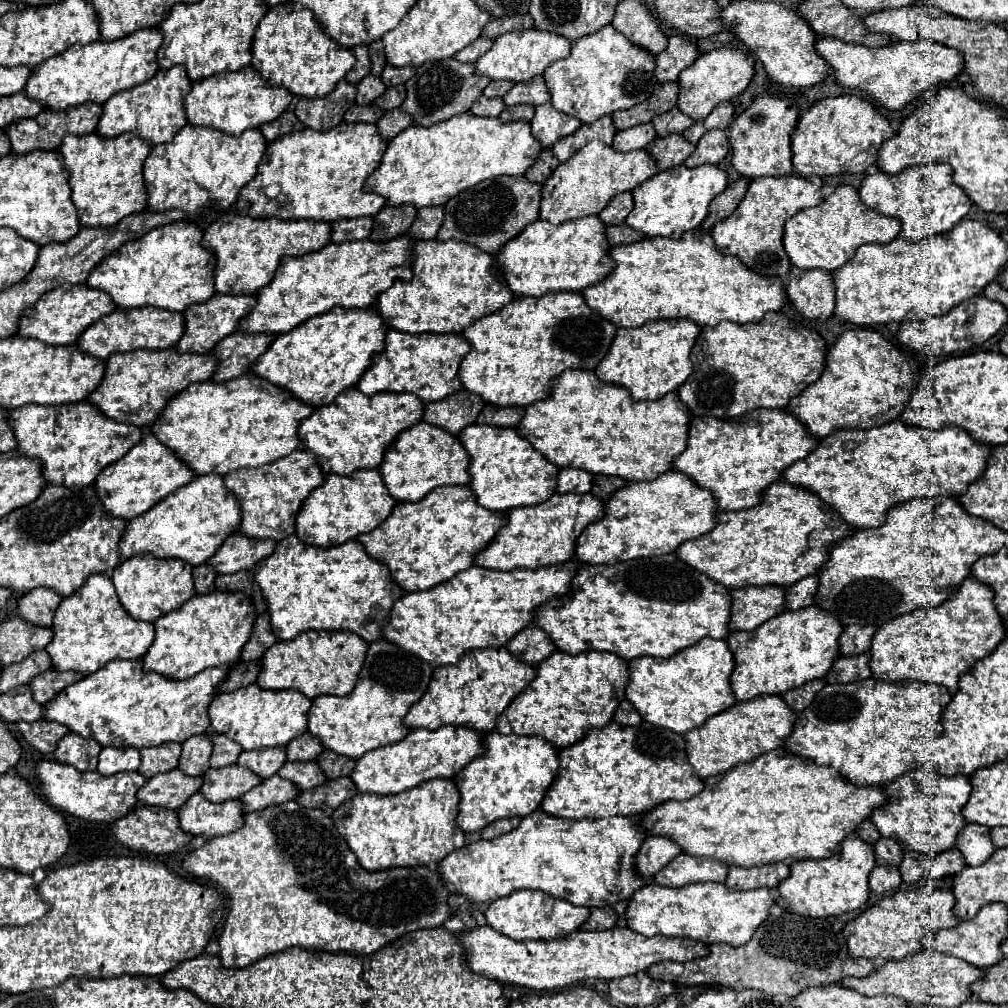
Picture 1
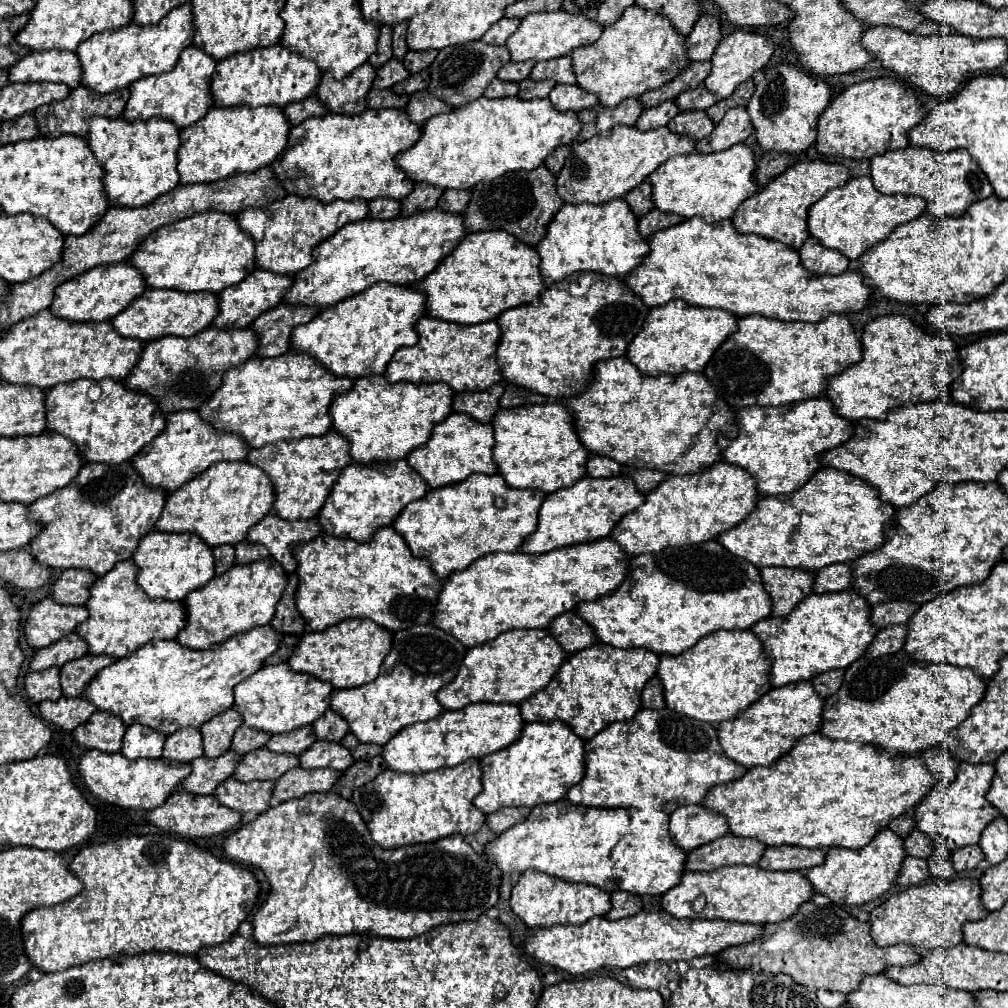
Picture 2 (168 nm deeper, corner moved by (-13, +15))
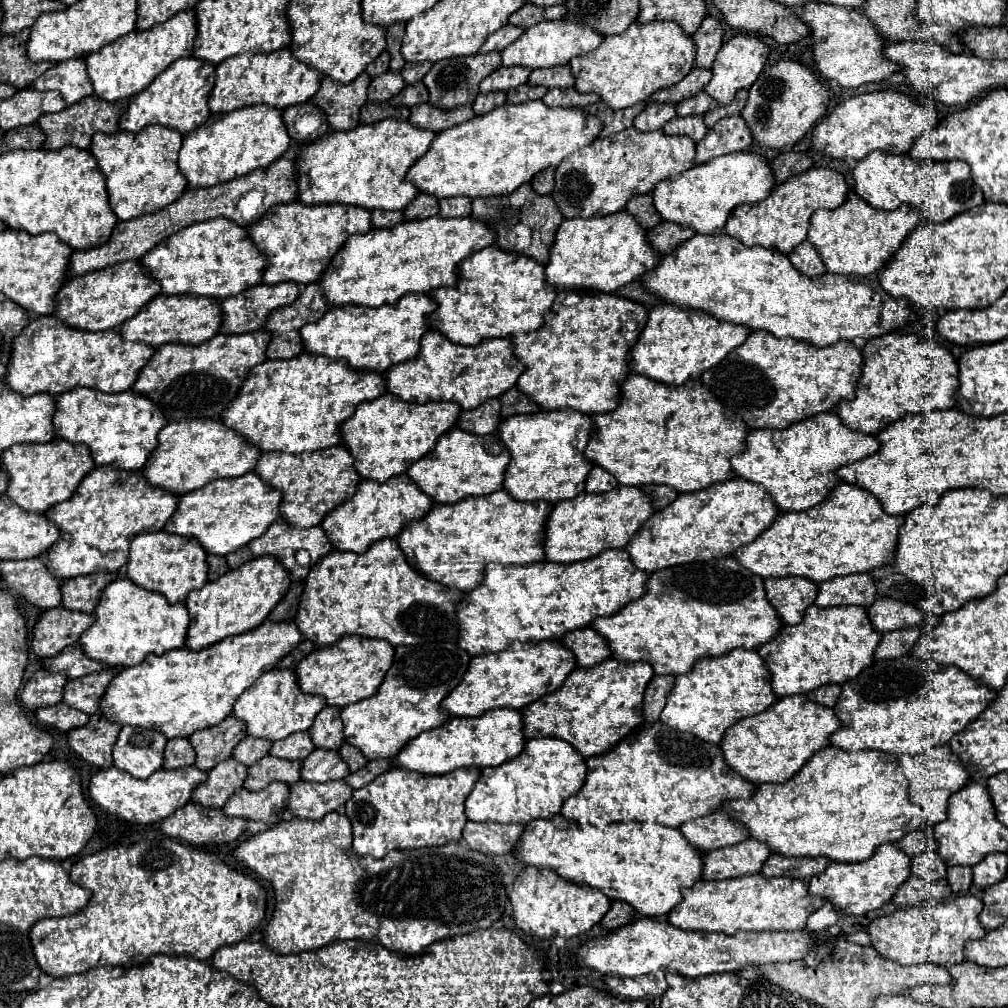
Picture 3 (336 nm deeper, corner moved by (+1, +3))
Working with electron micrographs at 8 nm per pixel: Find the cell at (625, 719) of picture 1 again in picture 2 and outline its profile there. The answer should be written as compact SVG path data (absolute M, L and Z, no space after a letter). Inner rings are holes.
M654 676L652 680L648 680L648 684L644 686L642 692L642 708L664 708L664 686L660 682L658 676Z

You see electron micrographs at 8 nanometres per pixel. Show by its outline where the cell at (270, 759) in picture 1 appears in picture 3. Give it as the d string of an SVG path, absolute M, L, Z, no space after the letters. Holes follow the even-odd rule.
M298 732L294 736L274 742L270 748L270 756L286 758L286 760L304 760L314 748L316 746L312 744L310 736L306 732Z

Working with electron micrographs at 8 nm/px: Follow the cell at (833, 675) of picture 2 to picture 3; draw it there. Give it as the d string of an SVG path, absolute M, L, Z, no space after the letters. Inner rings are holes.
M824 684L824 686L818 686L814 688L808 698L814 700L816 704L822 704L822 706L828 706L832 708L836 704L836 698L840 694L840 684Z

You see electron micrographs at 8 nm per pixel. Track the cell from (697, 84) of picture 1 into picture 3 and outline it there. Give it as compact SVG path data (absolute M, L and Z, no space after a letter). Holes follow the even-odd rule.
M738 34L738 36L734 36L716 54L716 60L712 64L712 80L704 86L704 92L708 96L712 96L722 106L730 104L734 100L734 94L740 88L750 88L756 82L758 74L762 72L762 68L766 64L768 52L770 52L768 46L762 40L758 40L756 36L752 36L752 34Z

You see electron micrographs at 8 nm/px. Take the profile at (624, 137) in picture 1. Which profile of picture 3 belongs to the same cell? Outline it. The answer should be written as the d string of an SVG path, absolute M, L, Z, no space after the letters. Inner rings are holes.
M648 104L642 114L634 118L634 128L640 132L652 132L660 130L670 118L674 118L674 106L672 104Z

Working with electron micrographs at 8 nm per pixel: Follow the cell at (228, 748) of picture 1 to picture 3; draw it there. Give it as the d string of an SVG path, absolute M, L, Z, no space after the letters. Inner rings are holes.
M244 736L238 744L238 748L234 748L232 758L244 766L254 764L258 758L266 756L270 750L270 742L262 740L262 738L254 738L254 736Z

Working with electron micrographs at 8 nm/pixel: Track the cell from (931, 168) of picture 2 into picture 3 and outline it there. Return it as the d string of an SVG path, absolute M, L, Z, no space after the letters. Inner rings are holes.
M870 152L854 166L852 176L856 180L856 194L870 206L894 210L900 204L912 204L924 210L926 218L932 222L946 222L952 216L984 202L982 190L970 178L970 166L962 160L934 162L910 158L906 154L894 156L886 152Z

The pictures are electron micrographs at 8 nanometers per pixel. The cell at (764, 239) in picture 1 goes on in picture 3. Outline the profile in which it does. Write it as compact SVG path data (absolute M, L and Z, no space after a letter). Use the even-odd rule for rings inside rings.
M810 168L790 180L774 186L770 196L756 204L743 204L726 220L726 234L740 240L746 246L764 246L788 254L800 242L806 240L808 218L818 208L838 208L848 194L848 184L842 174L830 168Z

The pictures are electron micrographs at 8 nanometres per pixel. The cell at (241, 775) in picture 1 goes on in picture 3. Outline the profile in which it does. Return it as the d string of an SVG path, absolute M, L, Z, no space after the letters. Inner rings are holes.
M264 756L248 768L244 788L262 790L272 782L294 784L298 780L300 780L300 762L298 760L282 760L282 758L274 758L274 756Z

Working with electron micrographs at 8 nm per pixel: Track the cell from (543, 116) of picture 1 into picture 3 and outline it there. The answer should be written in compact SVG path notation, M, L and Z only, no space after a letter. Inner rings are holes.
M550 88L546 92L546 96L542 98L542 102L550 108L558 108L558 106L562 106L562 108L584 108L584 106L594 104L598 100L600 100L600 96L596 96L592 92L580 94L574 88Z

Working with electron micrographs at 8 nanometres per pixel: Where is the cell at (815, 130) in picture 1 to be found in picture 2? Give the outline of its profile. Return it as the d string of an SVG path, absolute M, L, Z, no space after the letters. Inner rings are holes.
M876 78L852 84L824 110L818 120L816 148L822 154L844 158L872 158L908 146L908 132L920 124L926 110L912 88L896 78Z

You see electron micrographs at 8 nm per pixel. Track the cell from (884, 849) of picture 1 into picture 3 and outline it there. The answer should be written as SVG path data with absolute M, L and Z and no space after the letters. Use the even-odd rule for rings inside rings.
M924 852L924 854L918 854L910 860L910 870L912 874L916 876L922 876L924 880L928 882L934 882L934 880L940 880L946 876L946 864L940 856L936 856L936 852Z

